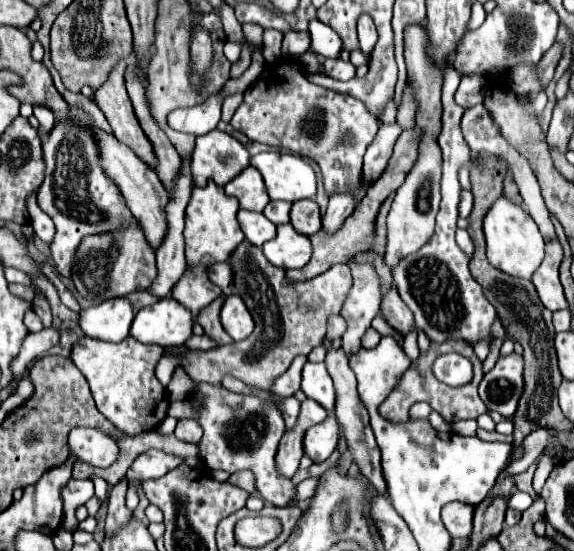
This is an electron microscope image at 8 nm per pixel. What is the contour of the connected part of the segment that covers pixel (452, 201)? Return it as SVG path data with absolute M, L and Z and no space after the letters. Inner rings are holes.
M448 64L443 70L442 84L442 132L438 136L438 144L444 154L442 166L442 202L440 212L436 216L436 232L426 246L422 246L416 254L400 260L400 264L392 270L394 284L404 300L404 304L412 310L418 330L422 330L432 342L440 344L444 340L466 340L468 344L476 344L490 336L492 340L492 324L498 318L494 306L484 298L480 284L470 276L468 262L470 258L460 250L454 240L456 220L458 220L458 204L462 186L458 182L458 170L462 164L468 164L470 148L460 132L460 118L464 108L454 102L454 92L460 82L460 74Z

